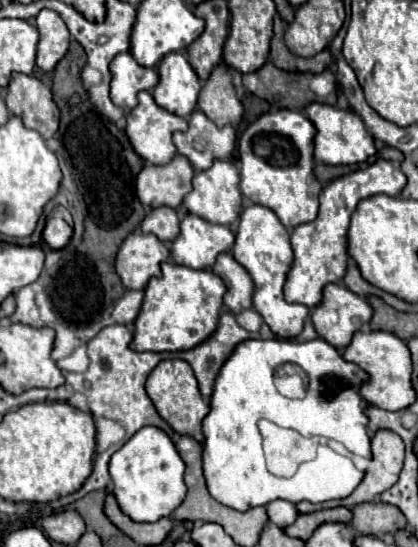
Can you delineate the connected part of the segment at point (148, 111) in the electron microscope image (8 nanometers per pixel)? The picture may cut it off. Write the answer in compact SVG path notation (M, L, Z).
M139 92L139 104L129 112L127 126L125 126L125 132L131 138L131 144L133 144L135 152L151 164L171 162L171 158L177 154L177 148L175 148L173 138L171 138L175 130L187 130L187 120L177 116L177 114L167 112L161 106L157 106L149 92Z

